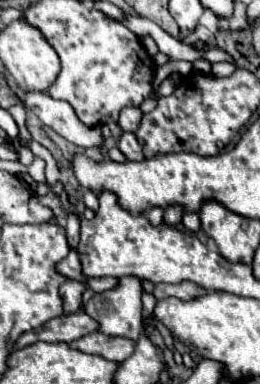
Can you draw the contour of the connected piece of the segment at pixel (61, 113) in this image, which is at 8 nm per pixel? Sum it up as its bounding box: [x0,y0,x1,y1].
[20,93,102,149]

